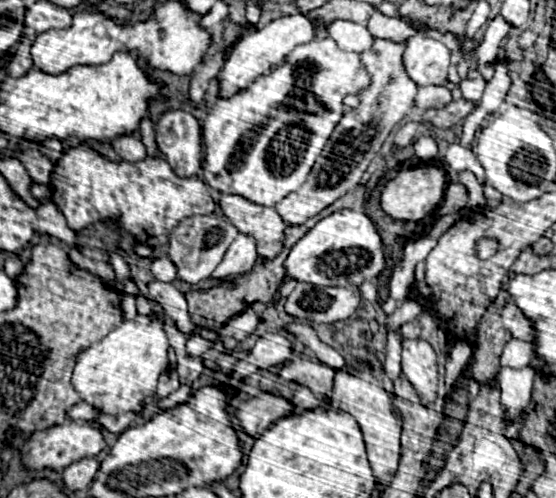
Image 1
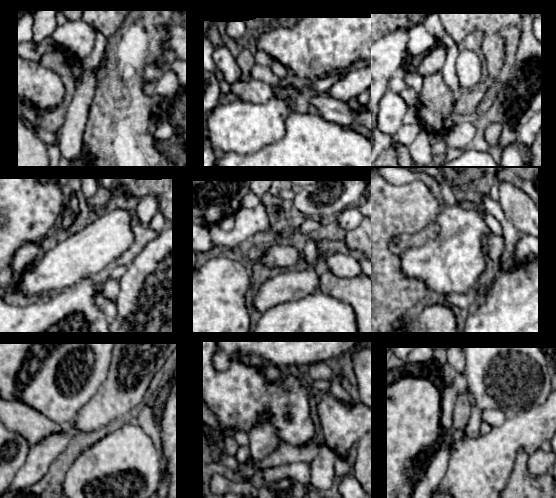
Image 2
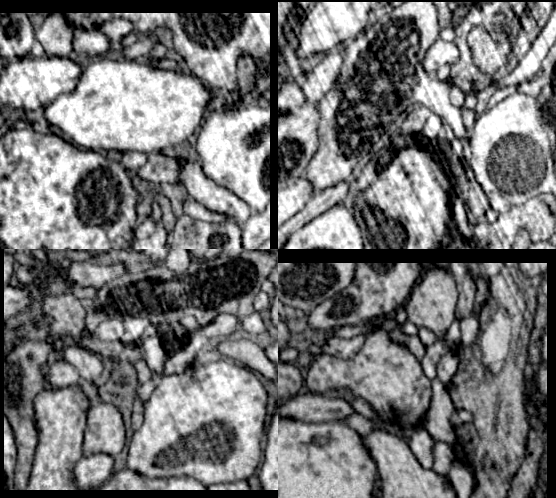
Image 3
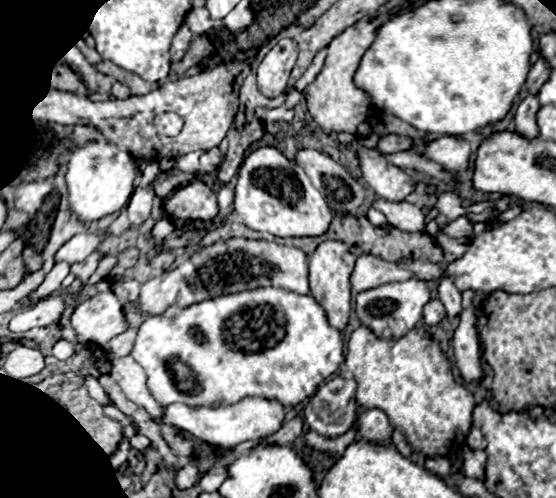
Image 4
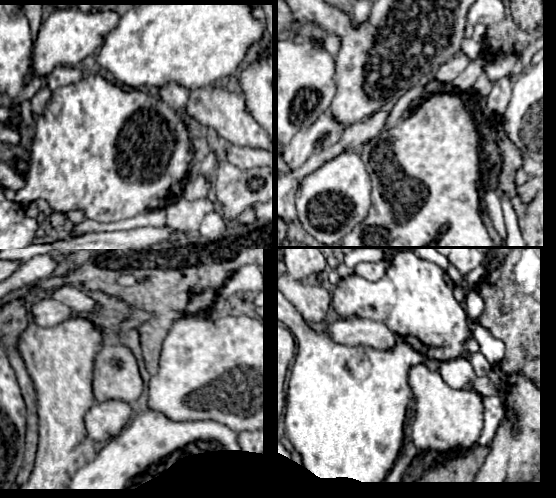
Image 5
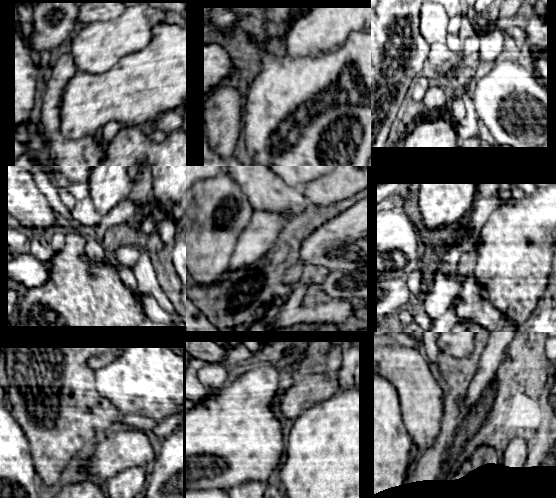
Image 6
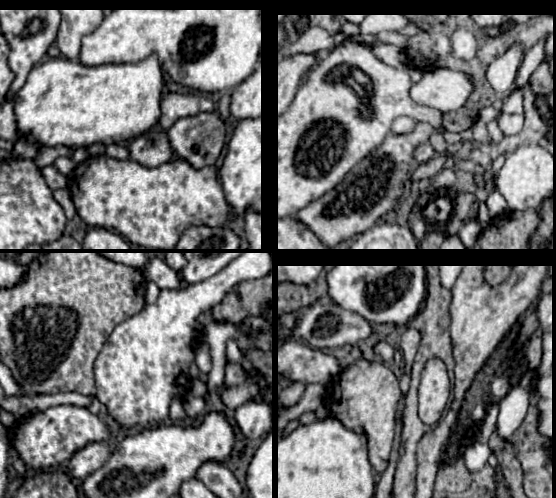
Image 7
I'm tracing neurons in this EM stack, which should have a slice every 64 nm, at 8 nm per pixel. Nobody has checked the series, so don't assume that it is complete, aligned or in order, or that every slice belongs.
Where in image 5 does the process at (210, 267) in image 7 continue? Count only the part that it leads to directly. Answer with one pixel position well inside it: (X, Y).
(236, 191)

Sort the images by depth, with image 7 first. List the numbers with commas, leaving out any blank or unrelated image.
7, 4, 1, 6, 2, 3, 5

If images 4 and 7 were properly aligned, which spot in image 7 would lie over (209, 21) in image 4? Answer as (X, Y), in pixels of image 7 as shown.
(518, 387)

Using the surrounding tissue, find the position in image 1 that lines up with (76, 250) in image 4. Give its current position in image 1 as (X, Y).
(488, 97)

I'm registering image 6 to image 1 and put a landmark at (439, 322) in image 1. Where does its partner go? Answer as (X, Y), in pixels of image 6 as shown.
(488, 321)

